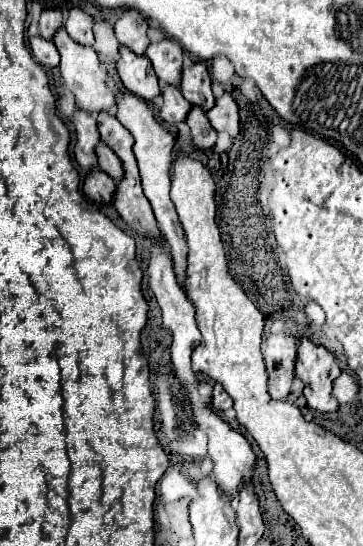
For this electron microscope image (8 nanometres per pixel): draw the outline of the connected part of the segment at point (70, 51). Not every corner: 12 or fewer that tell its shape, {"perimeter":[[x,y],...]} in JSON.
{"perimeter":[[65,27],[53,35],[59,71],[85,111],[109,111],[115,93],[91,47]]}

